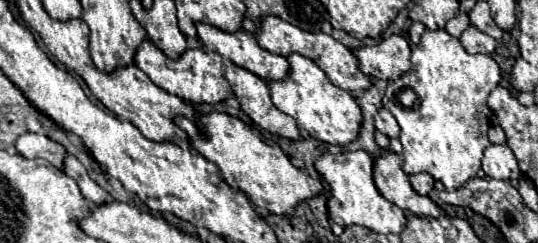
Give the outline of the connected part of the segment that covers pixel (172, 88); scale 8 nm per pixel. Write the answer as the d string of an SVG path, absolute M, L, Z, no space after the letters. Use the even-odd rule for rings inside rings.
M146 38L140 44L140 48L136 50L134 64L140 70L144 70L156 86L160 86L168 94L174 94L188 102L214 104L214 102L220 102L220 100L226 100L228 96L232 96L230 84L226 82L224 72L222 72L222 56L218 52L208 52L206 48L186 50L178 60L170 60L150 38Z

